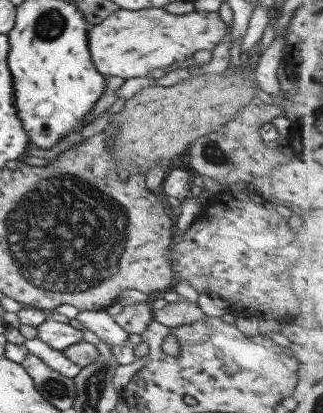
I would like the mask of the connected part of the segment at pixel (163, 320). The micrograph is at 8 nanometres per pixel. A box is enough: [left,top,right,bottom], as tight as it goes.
[154,297,206,328]

